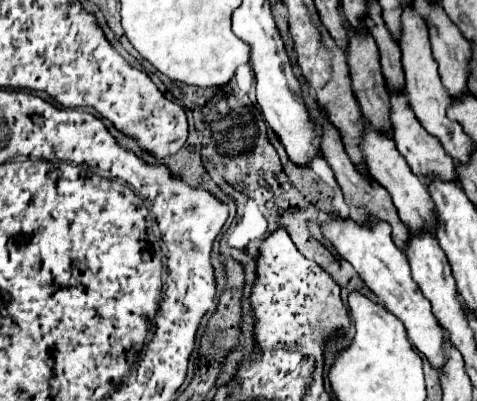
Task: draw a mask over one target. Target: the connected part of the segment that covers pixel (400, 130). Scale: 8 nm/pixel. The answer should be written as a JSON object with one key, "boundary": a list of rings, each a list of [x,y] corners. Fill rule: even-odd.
{"boundary":[[[390,94],[390,104],[392,104],[392,114],[390,114],[390,120],[392,120],[392,136],[394,136],[394,142],[396,142],[396,148],[398,152],[406,158],[408,166],[412,168],[412,172],[420,178],[424,178],[426,184],[434,182],[434,180],[446,180],[446,182],[458,182],[458,176],[456,176],[456,164],[454,160],[444,152],[444,148],[440,146],[440,142],[428,134],[422,124],[416,120],[416,116],[412,114],[410,106],[408,106],[408,98],[406,94]]]}

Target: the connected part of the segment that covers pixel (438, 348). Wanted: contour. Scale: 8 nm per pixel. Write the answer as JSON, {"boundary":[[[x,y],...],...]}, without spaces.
{"boundary":[[[328,218],[320,220],[322,232],[326,240],[338,250],[342,258],[346,258],[354,270],[360,274],[360,278],[366,282],[366,286],[380,298],[384,308],[392,312],[406,328],[410,342],[428,358],[430,366],[438,372],[442,372],[446,364],[446,352],[444,352],[444,334],[442,328],[432,314],[430,300],[424,298],[418,284],[412,280],[412,274],[408,272],[408,258],[390,238],[388,224],[380,220],[372,220],[370,226],[360,226],[354,220],[342,220],[342,218]]]}

